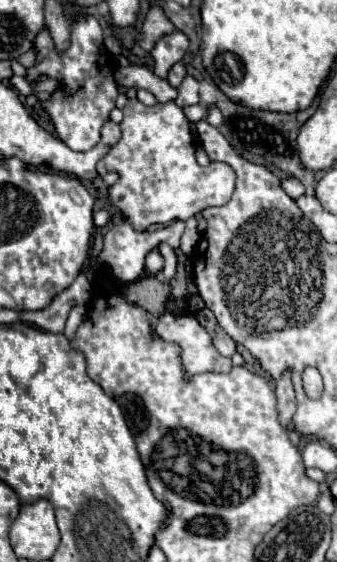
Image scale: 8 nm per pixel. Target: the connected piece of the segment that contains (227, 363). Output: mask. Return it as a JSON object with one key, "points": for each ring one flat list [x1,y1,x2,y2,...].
{"points":[[194,315,160,317,154,333,166,341,176,341,182,347,182,363,188,375,206,371,228,373,232,369,232,361,218,353,210,333]]}

